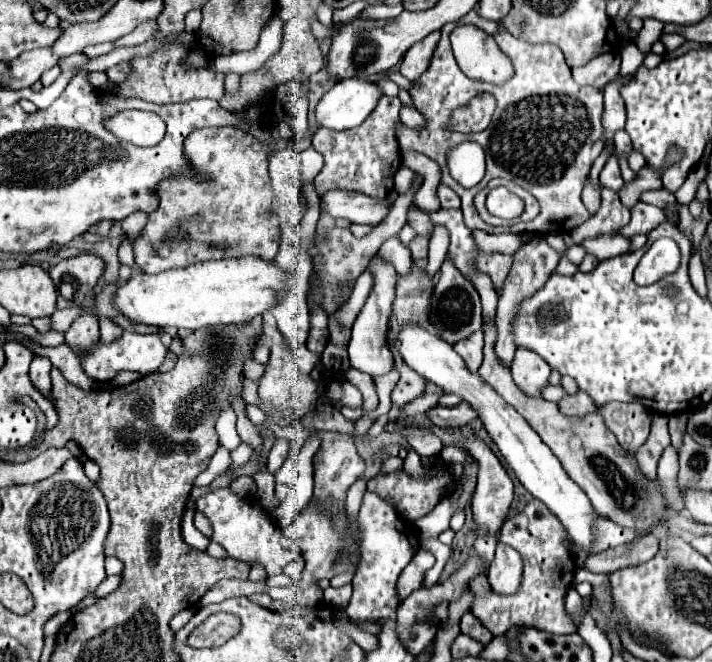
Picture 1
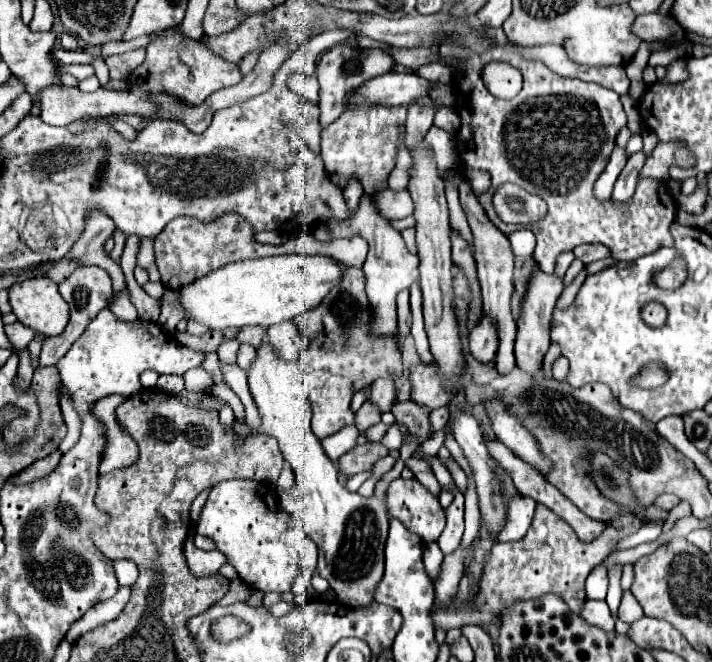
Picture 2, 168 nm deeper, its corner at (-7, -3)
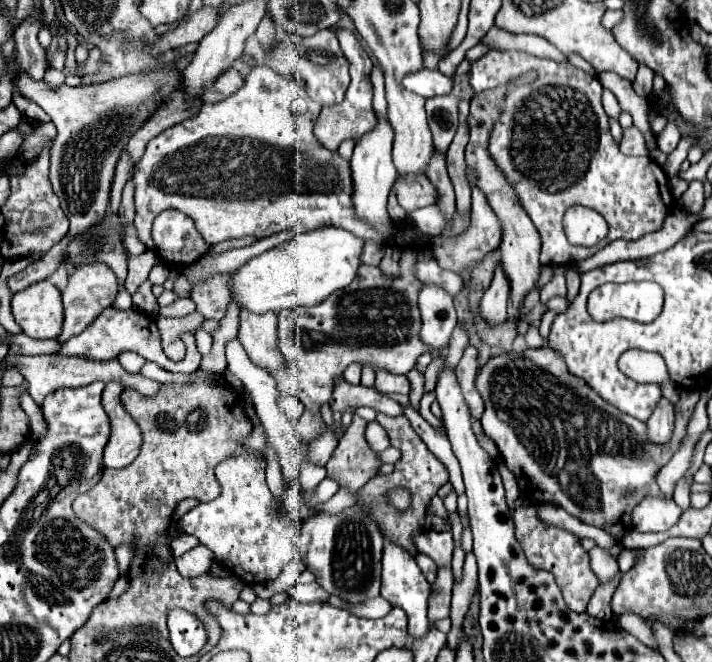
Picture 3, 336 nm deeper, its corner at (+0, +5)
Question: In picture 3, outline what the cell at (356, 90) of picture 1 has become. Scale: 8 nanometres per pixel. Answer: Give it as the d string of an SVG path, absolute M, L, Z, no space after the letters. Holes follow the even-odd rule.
M421 69L417 71L417 75L407 75L403 83L405 89L427 99L437 95L449 95L453 89L453 77L447 77L437 69Z

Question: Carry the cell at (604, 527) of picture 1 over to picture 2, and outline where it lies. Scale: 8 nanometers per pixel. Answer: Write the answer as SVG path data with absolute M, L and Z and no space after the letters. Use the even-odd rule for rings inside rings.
M536 505L536 513L528 533L510 543L496 543L490 551L488 563L484 565L482 577L478 581L478 589L472 599L464 605L440 605L430 611L434 629L452 629L464 625L480 625L488 627L492 621L502 619L504 611L518 601L530 601L542 597L546 593L554 593L564 599L572 613L578 613L582 603L586 601L584 581L590 571L602 563L618 545L624 535L634 535L642 527L642 521L634 515L616 513L604 527L602 535L592 543L580 543L576 533L568 523L564 523L556 513L552 513L544 505Z

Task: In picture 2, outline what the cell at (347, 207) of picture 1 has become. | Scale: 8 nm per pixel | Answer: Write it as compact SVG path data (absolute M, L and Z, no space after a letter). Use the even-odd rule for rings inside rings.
M384 189L382 193L376 193L372 197L376 211L392 221L392 219L404 219L408 215L412 215L412 197L408 195L408 191L392 191L392 189Z

